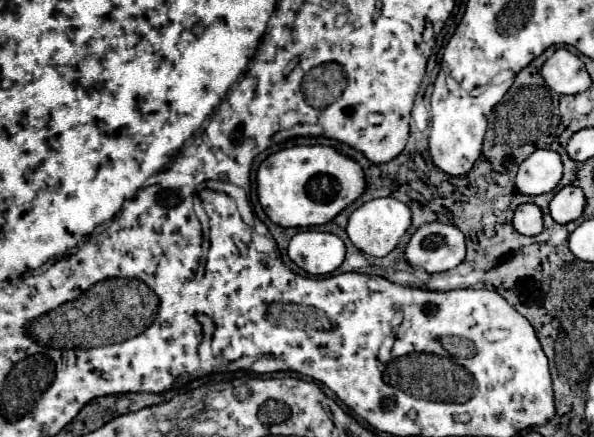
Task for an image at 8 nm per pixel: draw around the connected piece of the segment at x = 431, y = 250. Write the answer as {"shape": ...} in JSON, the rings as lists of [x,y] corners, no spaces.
{"shape":[[[429,223],[419,227],[409,245],[407,245],[407,261],[411,265],[423,265],[423,269],[427,273],[441,273],[441,271],[449,271],[453,267],[457,267],[463,259],[465,259],[465,235],[455,227],[455,225],[447,225],[447,223]]]}

